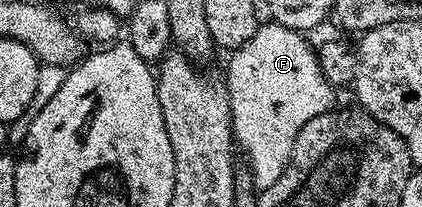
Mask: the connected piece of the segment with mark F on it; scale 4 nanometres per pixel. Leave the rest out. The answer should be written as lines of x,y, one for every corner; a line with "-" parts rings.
268,20
256,29
254,36
242,44
242,48
231,51
228,62
228,99
232,109
232,132
235,141
244,149
248,157
248,166
252,169
252,182
256,188
274,184
278,176
286,168
289,156
292,155
294,140
302,126
314,116
322,116
322,112
333,109
332,94
334,87
328,83
322,68
316,59
316,50
307,42
305,35
299,30
291,30
285,26

